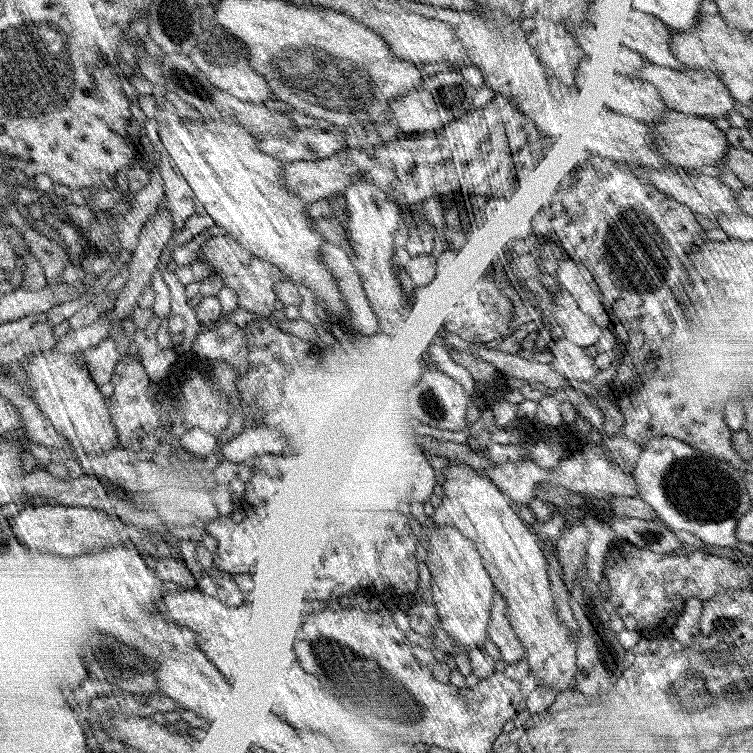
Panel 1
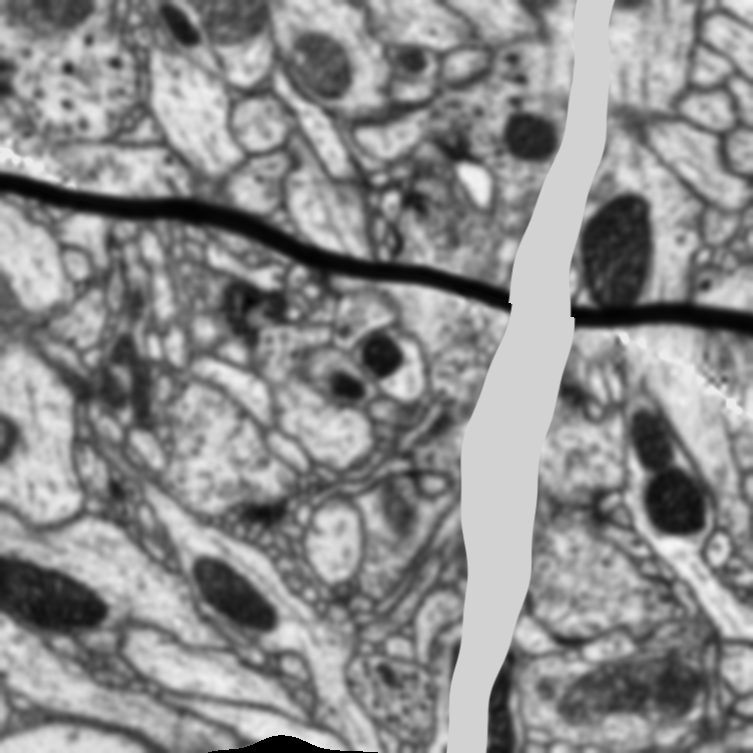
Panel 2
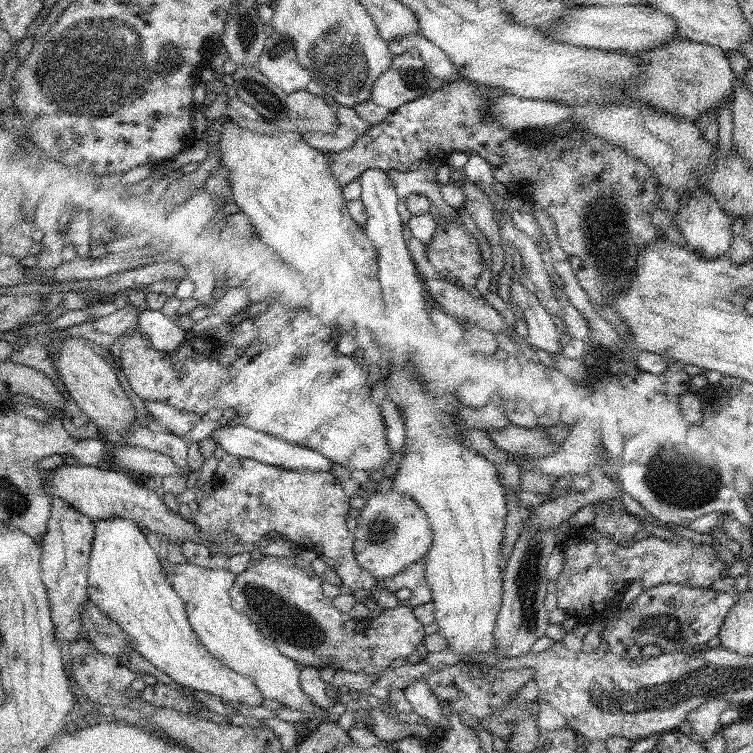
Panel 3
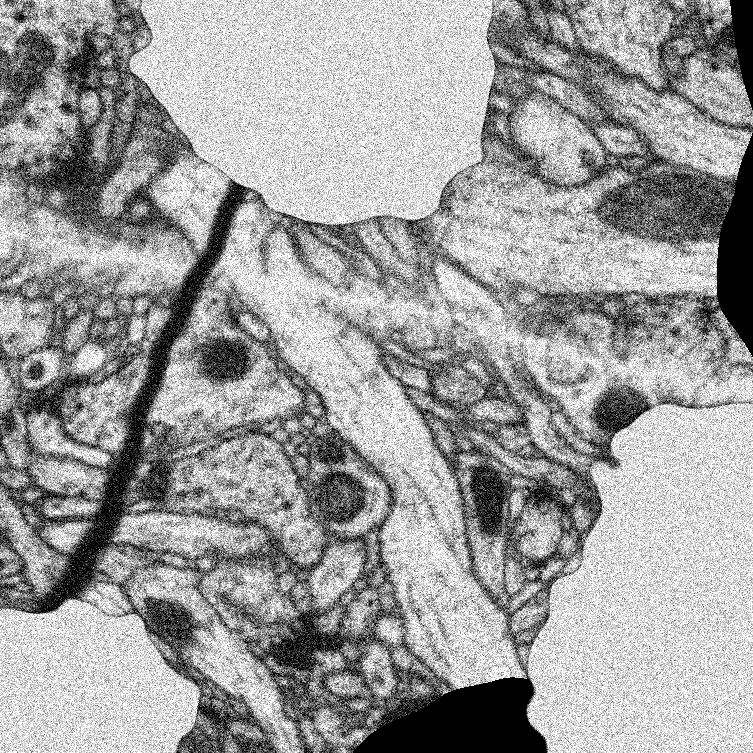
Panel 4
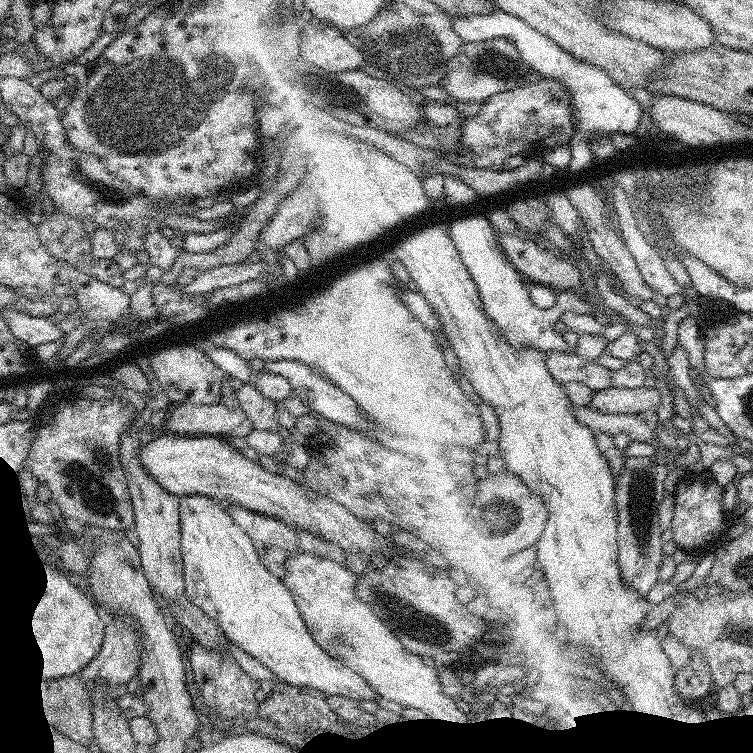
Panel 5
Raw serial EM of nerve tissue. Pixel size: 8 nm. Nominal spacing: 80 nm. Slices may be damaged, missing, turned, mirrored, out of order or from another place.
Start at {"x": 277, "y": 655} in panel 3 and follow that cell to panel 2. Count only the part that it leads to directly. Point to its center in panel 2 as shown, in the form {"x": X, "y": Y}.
{"x": 95, "y": 574}

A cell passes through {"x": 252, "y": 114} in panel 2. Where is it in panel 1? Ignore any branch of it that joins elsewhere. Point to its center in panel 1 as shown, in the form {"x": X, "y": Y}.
{"x": 318, "y": 139}

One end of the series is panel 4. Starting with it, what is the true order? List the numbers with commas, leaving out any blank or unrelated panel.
4, 5, 3, 1, 2

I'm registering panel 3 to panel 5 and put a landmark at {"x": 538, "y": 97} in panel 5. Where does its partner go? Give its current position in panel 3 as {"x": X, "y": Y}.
{"x": 438, "y": 108}

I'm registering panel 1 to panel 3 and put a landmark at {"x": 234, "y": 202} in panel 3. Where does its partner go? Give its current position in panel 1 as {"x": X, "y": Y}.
{"x": 196, "y": 206}

